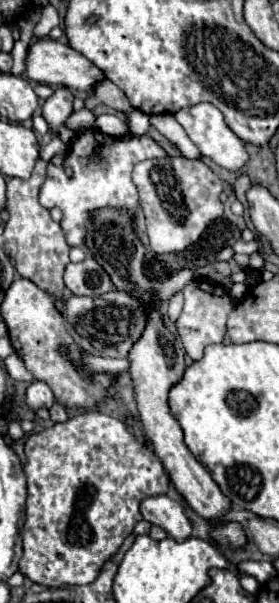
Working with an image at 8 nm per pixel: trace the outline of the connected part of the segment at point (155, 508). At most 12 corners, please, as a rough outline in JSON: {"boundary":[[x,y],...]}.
{"boundary":[[168,495],[146,497],[140,511],[176,541],[192,535],[186,509]]}

